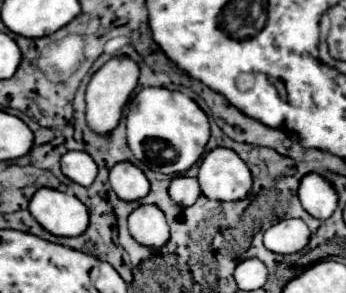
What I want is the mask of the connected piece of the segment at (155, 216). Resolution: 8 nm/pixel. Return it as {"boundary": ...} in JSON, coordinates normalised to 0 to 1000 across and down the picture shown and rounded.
{"boundary":[[[451,700],[393,706],[370,741],[370,782],[399,829],[445,850],[462,850],[491,809],[480,741],[462,713],[451,713]]]}

